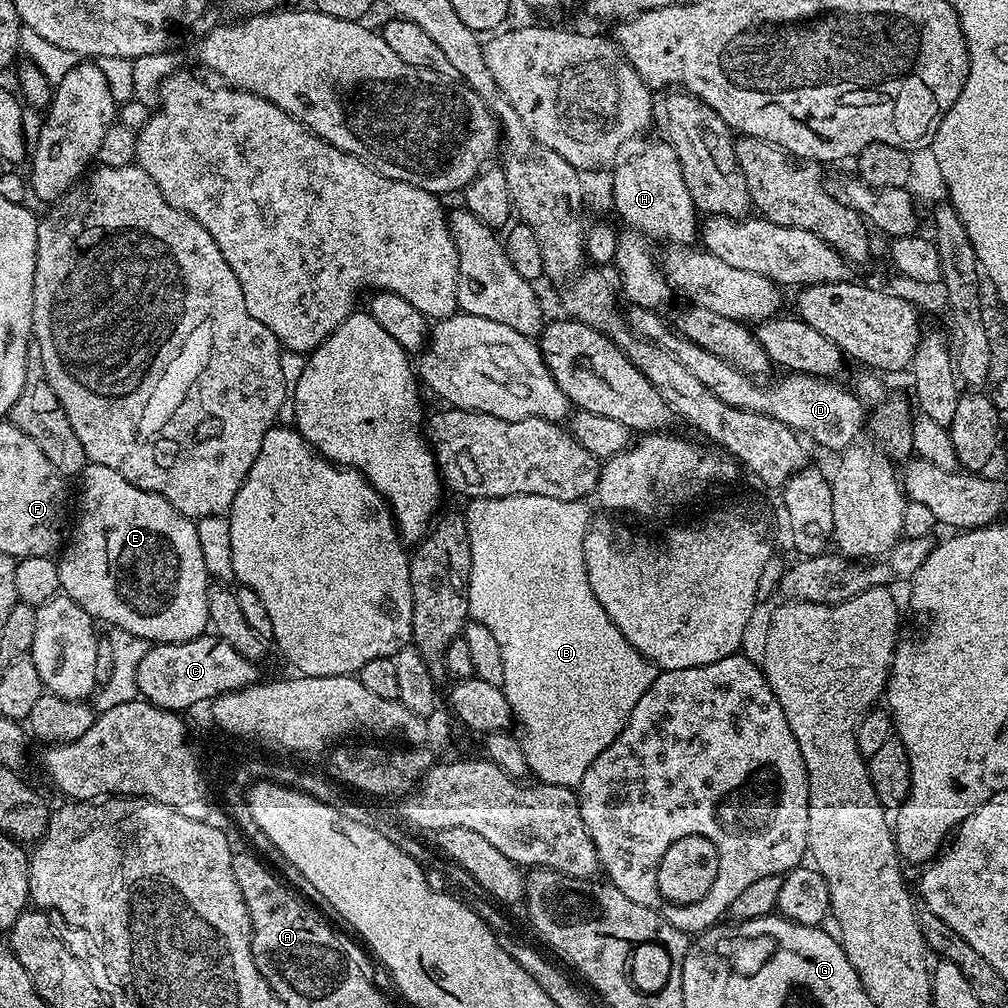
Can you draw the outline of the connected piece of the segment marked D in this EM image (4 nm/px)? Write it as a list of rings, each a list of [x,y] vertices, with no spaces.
[[[631,305],[626,312],[629,327],[641,339],[648,339],[667,349],[676,360],[682,362],[694,378],[698,379],[698,382],[702,382],[711,393],[727,405],[778,418],[793,431],[805,437],[810,436],[816,443],[837,452],[849,447],[857,439],[856,434],[859,430],[861,432],[865,427],[866,410],[863,401],[853,391],[839,388],[837,381],[791,373],[782,376],[782,379],[776,382],[764,385],[764,382],[756,381],[753,377],[731,367],[724,359],[710,354],[704,347],[690,342],[670,328],[668,330],[659,316],[660,314],[653,309],[636,305]]]

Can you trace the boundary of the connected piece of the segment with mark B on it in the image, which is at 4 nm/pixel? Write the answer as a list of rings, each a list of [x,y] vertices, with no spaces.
[[[522,494],[521,496],[507,496],[506,498],[482,498],[477,495],[469,502],[468,509],[462,512],[468,537],[470,538],[470,554],[472,555],[472,569],[470,570],[470,582],[468,583],[468,614],[475,623],[486,626],[490,634],[494,634],[498,641],[498,647],[502,649],[502,666],[504,667],[504,693],[512,707],[512,715],[515,723],[520,724],[524,731],[522,745],[525,761],[528,763],[528,771],[541,784],[553,784],[554,786],[566,786],[575,789],[582,782],[582,774],[590,770],[590,762],[622,734],[622,726],[630,718],[634,706],[638,706],[638,698],[650,690],[650,686],[656,681],[658,669],[652,661],[640,656],[614,622],[610,622],[610,614],[602,610],[598,598],[594,598],[594,590],[590,590],[590,578],[586,574],[586,562],[584,561],[584,539],[588,533],[590,515],[588,516],[588,504],[582,500],[559,500],[558,498],[546,498],[542,494]]]

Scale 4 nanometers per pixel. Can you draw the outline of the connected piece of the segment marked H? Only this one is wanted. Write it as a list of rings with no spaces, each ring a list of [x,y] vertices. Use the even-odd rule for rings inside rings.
[[[667,142],[648,144],[633,160],[628,160],[612,176],[612,204],[616,212],[636,232],[652,240],[672,240],[673,245],[688,246],[698,236],[698,213],[686,190],[678,154]]]

